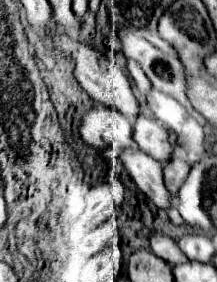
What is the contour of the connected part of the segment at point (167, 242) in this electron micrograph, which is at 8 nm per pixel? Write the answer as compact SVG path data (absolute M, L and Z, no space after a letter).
M152 232L150 234L150 250L164 258L166 262L170 264L176 264L176 262L186 262L186 254L180 250L180 246L176 244L174 238L170 238L168 234L162 234L162 232Z

